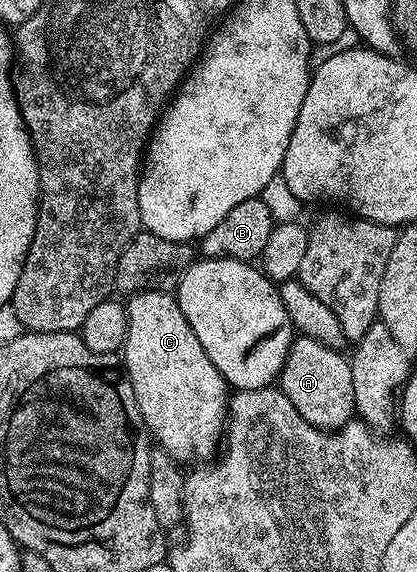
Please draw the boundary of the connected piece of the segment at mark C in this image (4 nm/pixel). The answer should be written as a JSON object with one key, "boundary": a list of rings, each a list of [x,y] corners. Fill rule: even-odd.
{"boundary":[[[141,290],[129,298],[132,299],[127,299],[126,302],[128,330],[124,334],[122,365],[134,388],[144,428],[154,439],[155,445],[165,450],[171,458],[175,458],[177,463],[195,463],[197,460],[207,459],[210,456],[208,454],[217,449],[226,429],[229,384],[222,372],[218,372],[218,368],[210,364],[210,356],[202,352],[202,344],[198,344],[194,328],[190,328],[186,316],[182,316],[182,308],[171,293],[163,290]]]}

